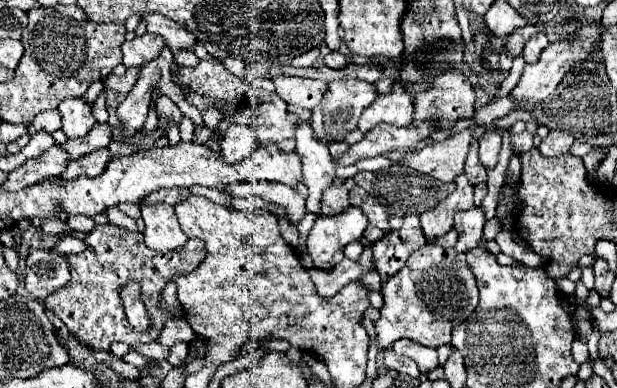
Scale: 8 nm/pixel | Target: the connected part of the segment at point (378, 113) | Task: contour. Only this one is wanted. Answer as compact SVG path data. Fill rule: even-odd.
M396 82L388 94L376 96L376 100L368 108L364 108L358 122L358 130L368 132L378 124L408 126L412 122L412 114L414 114L412 98L404 90L404 86Z

